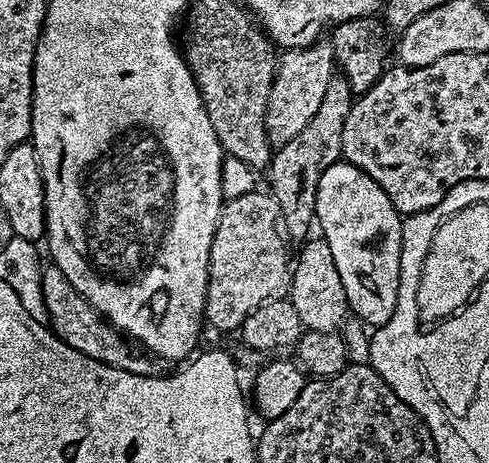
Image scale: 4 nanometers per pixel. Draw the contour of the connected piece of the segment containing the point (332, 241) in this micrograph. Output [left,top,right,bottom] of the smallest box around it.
[315,159,403,327]

